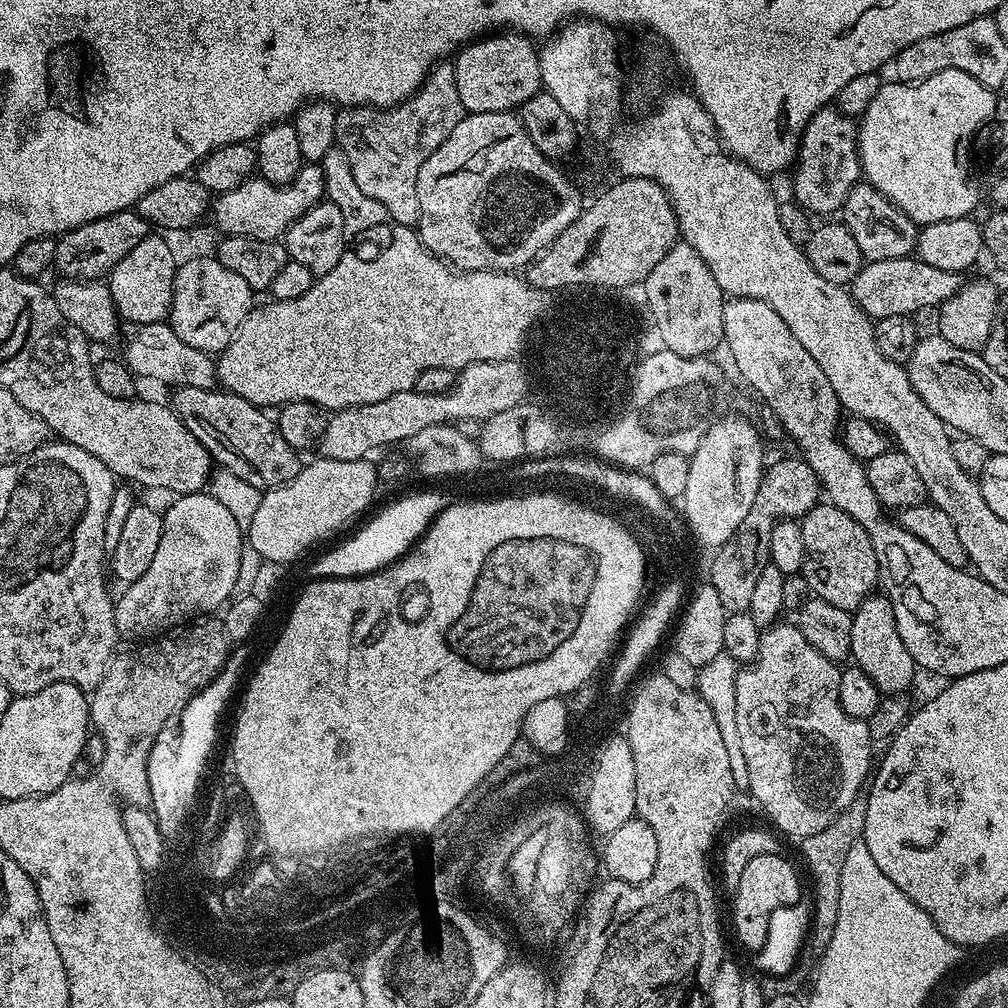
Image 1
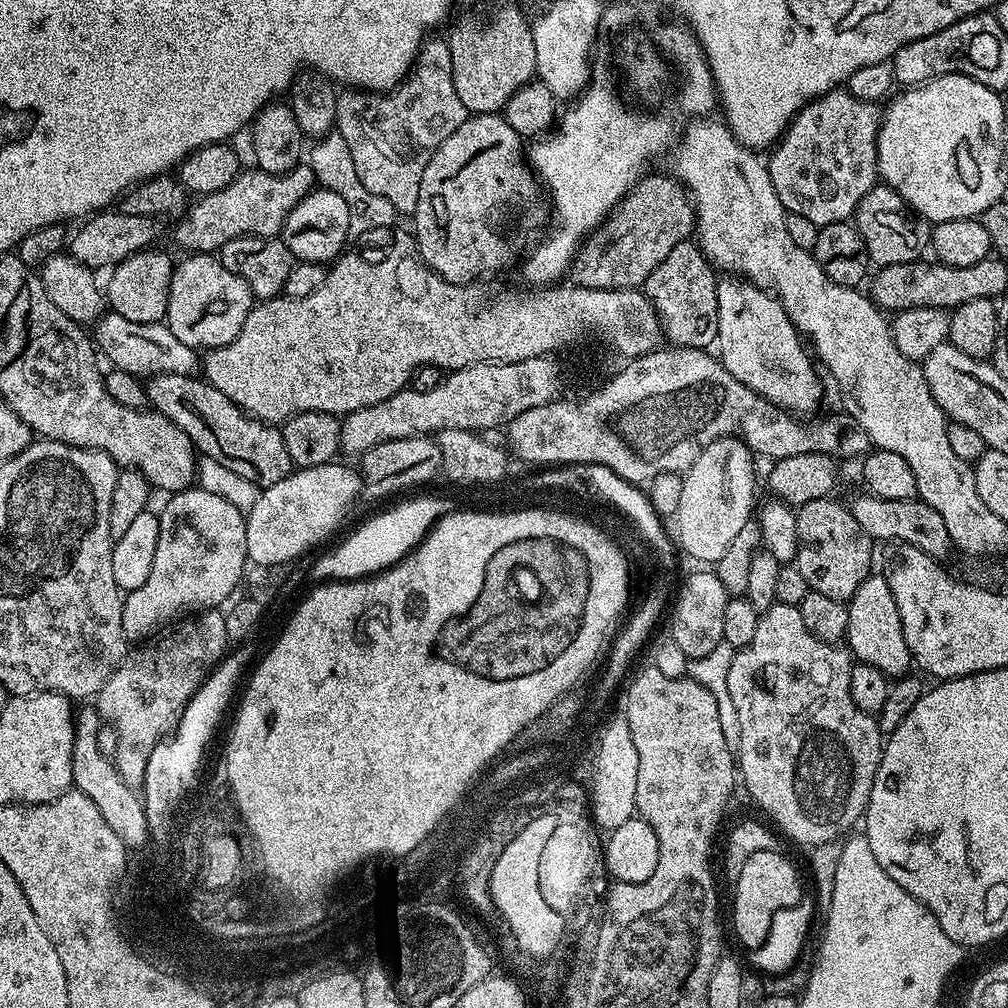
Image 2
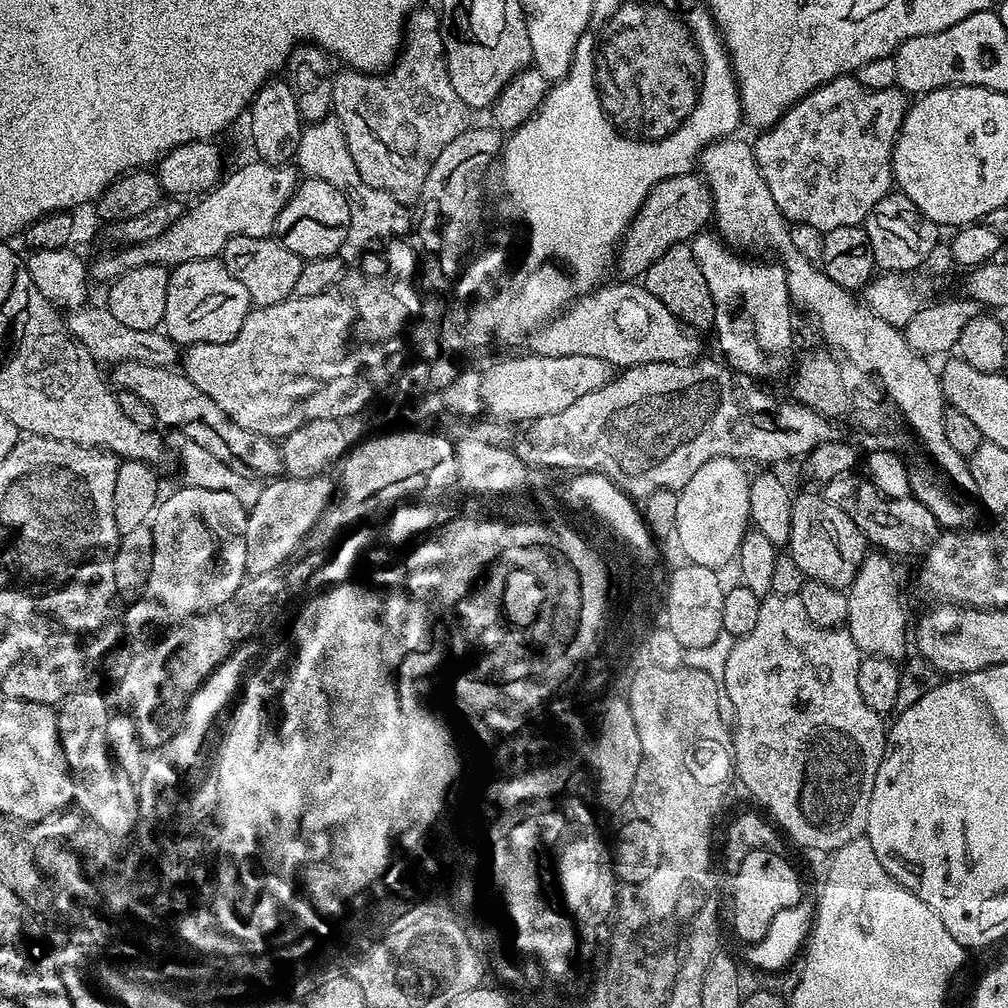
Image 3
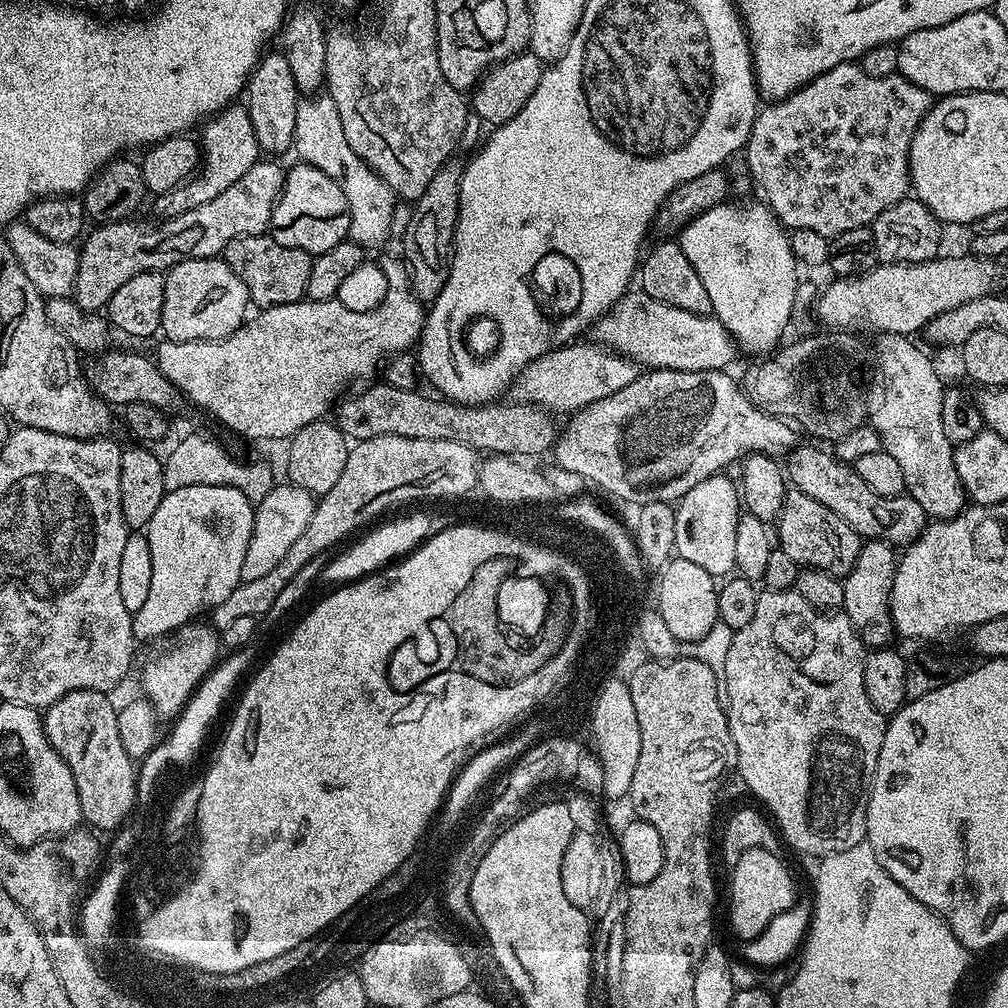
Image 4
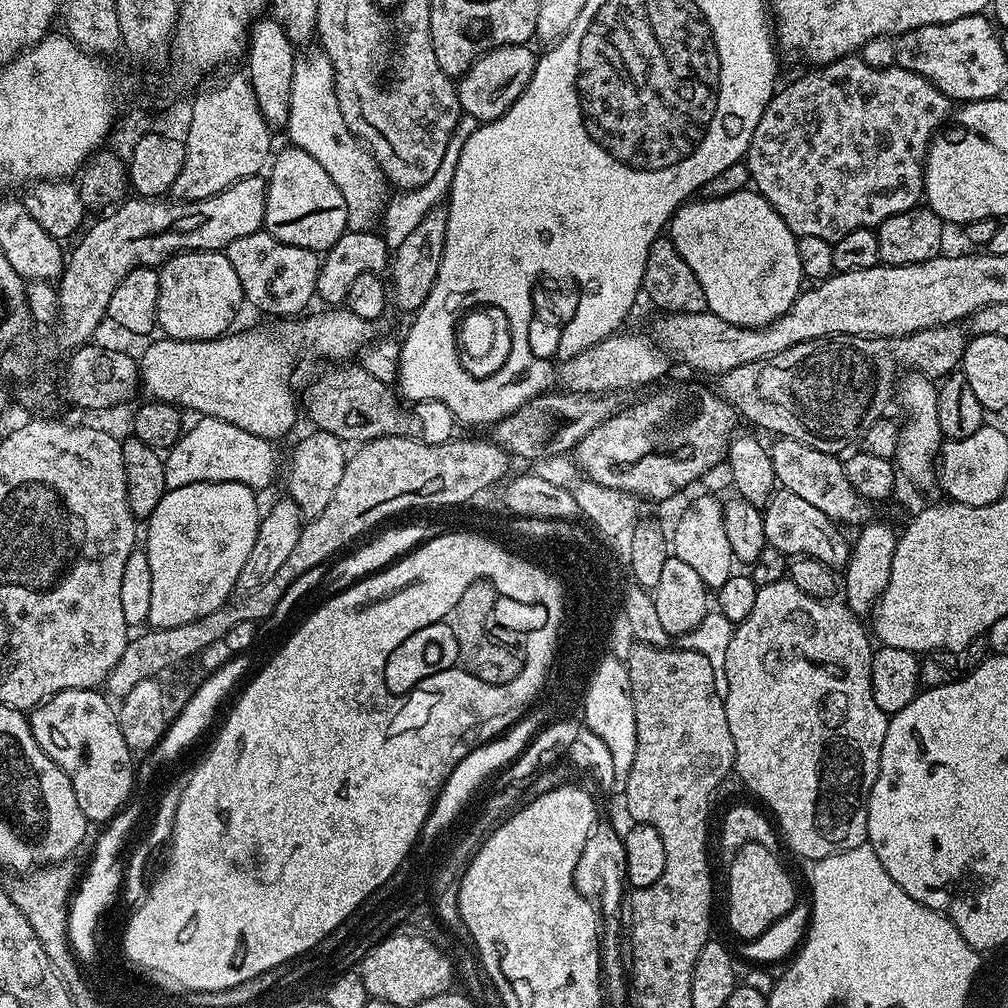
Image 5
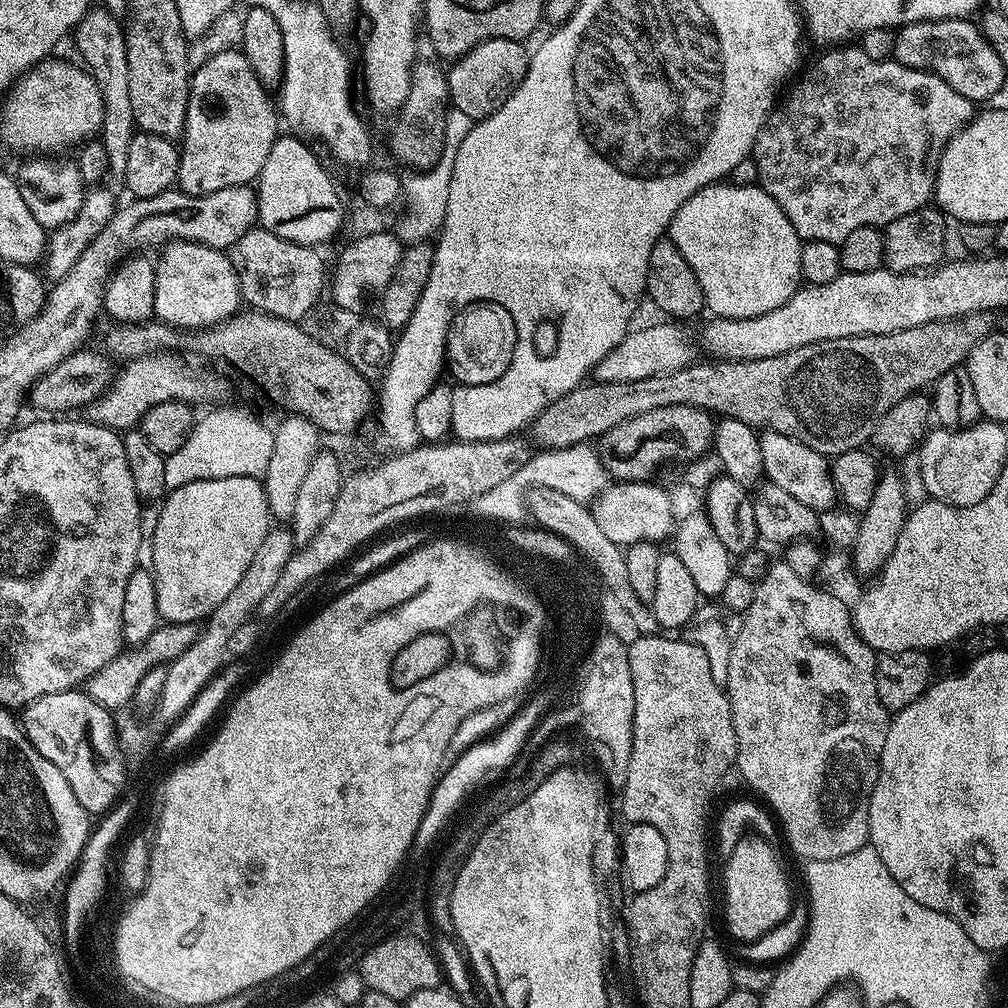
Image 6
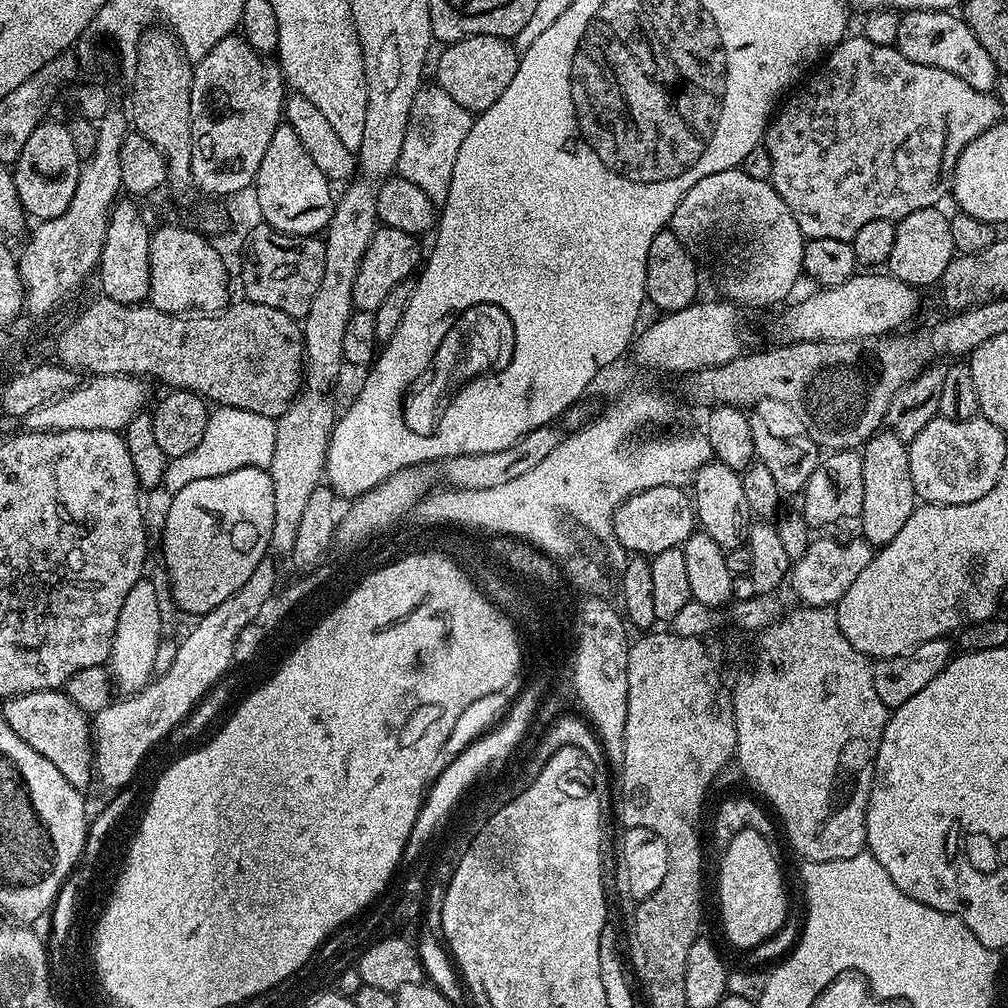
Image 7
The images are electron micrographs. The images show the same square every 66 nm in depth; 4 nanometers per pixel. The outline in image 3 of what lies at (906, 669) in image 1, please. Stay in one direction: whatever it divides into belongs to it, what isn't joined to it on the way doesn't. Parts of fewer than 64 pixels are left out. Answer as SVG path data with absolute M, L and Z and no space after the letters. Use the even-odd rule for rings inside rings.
M879 550L869 551L852 585L846 589L849 600L846 627L850 638L860 647L864 656L903 661L910 652L910 620L900 601L900 580L896 577L893 557Z

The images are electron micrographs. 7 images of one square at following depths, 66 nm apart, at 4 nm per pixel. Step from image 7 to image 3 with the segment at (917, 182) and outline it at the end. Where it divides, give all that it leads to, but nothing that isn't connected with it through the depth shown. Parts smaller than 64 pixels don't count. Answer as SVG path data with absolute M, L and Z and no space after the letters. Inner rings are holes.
M849 74L839 76L830 82L826 82L822 86L818 86L810 94L806 94L801 98L793 108L786 110L777 124L772 125L770 128L763 129L763 131L757 135L760 137L754 140L758 170L762 174L762 178L766 178L766 187L770 189L770 195L773 196L774 202L778 206L780 213L783 214L784 219L792 224L814 226L819 232L823 233L829 232L830 230L838 230L838 226L863 225L864 219L870 214L870 210L874 210L874 206L876 206L884 196L887 196L889 192L893 191L892 151L896 145L900 127L904 121L905 114L908 113L909 107L909 97L901 92L899 88L893 86L888 89L870 89L856 79L855 75Z

